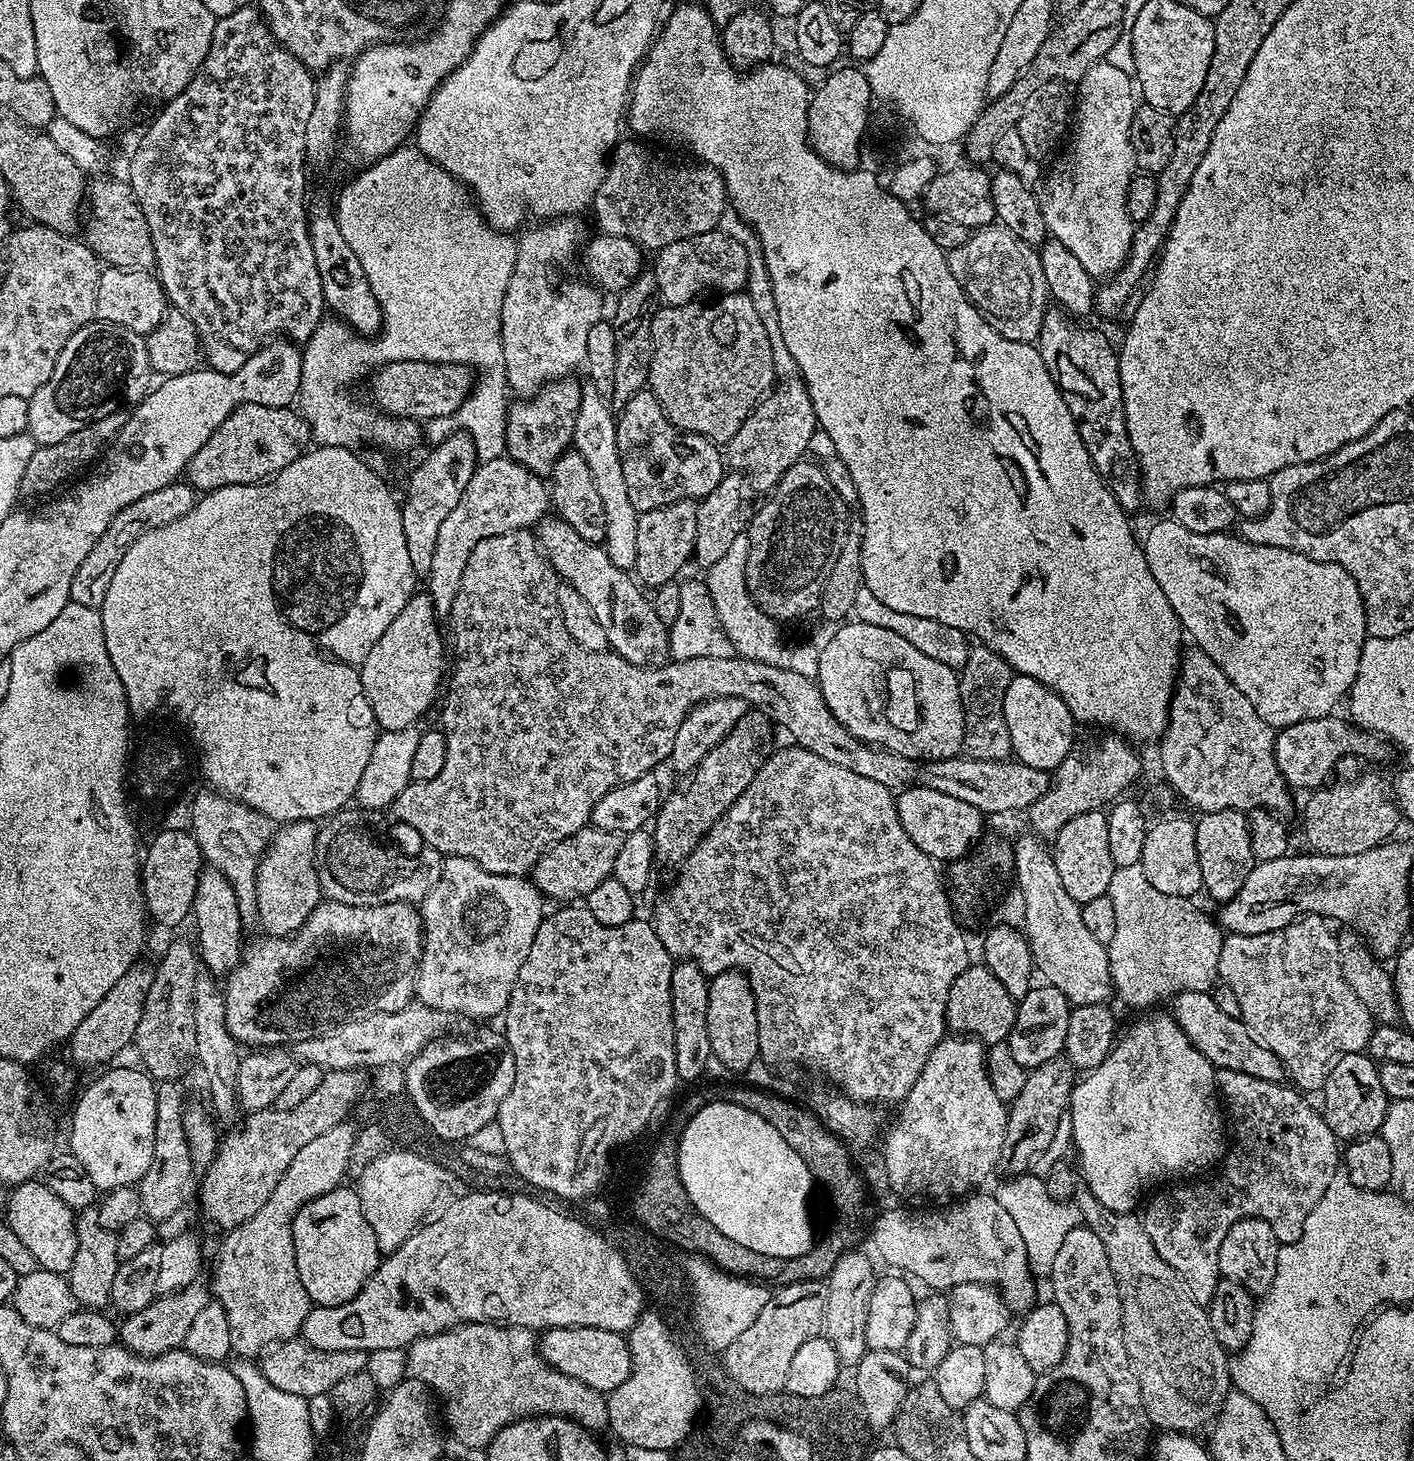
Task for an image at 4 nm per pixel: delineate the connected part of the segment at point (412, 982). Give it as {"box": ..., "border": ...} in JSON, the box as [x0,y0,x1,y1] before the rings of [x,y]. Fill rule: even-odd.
{"box":[222,899,424,1046],"border":[[[325,899],[310,914],[308,921],[292,933],[291,936],[265,935],[264,940],[256,940],[252,945],[243,949],[238,963],[232,971],[227,973],[222,991],[226,1010],[226,1026],[235,1038],[237,1045],[252,1044],[248,1046],[295,1046],[298,1042],[309,1040],[315,1036],[324,1036],[326,1033],[339,1030],[346,1022],[361,1020],[379,1012],[393,1012],[402,1010],[407,1004],[413,1003],[416,990],[416,967],[420,964],[420,949],[424,947],[424,925],[419,911],[409,902],[390,902],[378,906],[346,906],[342,902]]]}

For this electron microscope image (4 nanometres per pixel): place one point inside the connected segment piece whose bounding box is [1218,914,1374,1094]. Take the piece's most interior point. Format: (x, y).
(1295, 1000)

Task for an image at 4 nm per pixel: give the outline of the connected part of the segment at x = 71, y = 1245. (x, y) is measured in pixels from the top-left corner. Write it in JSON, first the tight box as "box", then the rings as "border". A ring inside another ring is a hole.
{"box":[6,1179,78,1273],"border":[[[39,1179],[27,1180],[24,1184],[15,1185],[9,1192],[12,1193],[8,1196],[6,1222],[10,1226],[10,1230],[14,1230],[14,1234],[22,1242],[22,1246],[28,1247],[30,1254],[34,1254],[36,1267],[44,1268],[47,1272],[68,1273],[74,1262],[74,1254],[78,1250],[76,1213],[70,1206],[66,1206],[66,1202],[62,1202],[62,1198],[58,1198],[58,1194],[54,1194],[54,1190],[50,1190],[50,1186],[46,1186]]]}

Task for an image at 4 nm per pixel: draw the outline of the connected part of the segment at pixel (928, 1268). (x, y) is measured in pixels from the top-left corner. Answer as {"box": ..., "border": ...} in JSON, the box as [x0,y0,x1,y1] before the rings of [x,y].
{"box":[870,1190,1038,1314],"border":[[[980,1190],[947,1206],[949,1208],[936,1206],[933,1212],[892,1208],[877,1220],[875,1217],[870,1228],[870,1244],[872,1240],[881,1258],[896,1267],[893,1269],[903,1270],[909,1277],[932,1276],[936,1287],[933,1289],[951,1290],[955,1284],[966,1282],[990,1284],[999,1289],[1013,1313],[1020,1314],[1033,1307],[1038,1300],[1037,1281],[1028,1265],[1026,1242],[1022,1242],[1017,1224],[996,1201],[995,1195],[988,1193],[987,1196]]]}

